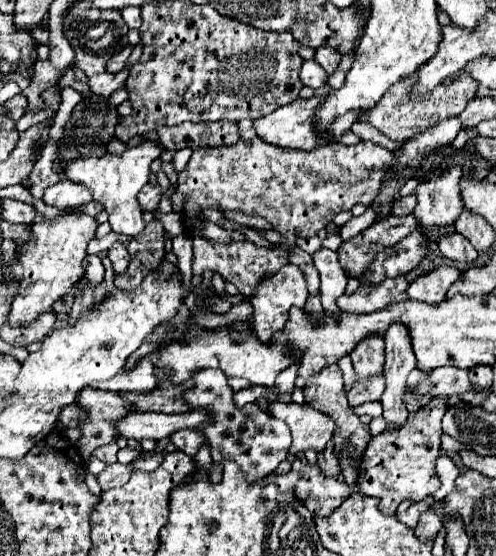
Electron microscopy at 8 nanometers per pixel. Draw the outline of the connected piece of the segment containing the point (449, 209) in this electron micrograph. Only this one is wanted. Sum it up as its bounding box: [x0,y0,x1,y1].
[414,163,462,229]

